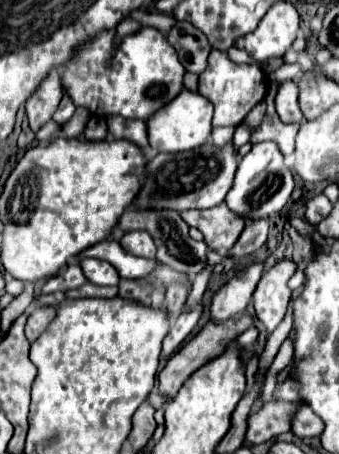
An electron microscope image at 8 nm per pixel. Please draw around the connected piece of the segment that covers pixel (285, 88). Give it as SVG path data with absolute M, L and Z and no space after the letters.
M292 80L282 82L278 88L274 104L276 104L276 112L278 112L282 122L286 122L286 124L302 122L304 116L298 108L298 86L296 86L296 82L292 82Z

